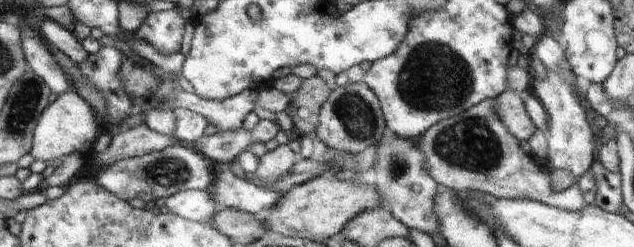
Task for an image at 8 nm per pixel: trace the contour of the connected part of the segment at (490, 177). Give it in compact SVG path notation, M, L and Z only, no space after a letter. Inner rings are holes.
M486 100L484 102L480 102L478 105L471 107L469 110L463 111L460 115L452 116L451 118L446 118L438 123L435 123L429 130L426 130L425 134L422 134L421 137L415 140L416 145L424 154L426 158L427 166L429 167L430 175L434 178L434 181L440 185L441 189L453 190L458 193L465 193L466 190L470 188L474 188L476 190L480 190L481 192L486 192L487 194L491 194L494 198L506 198L507 200L513 199L527 199L534 200L543 204L548 204L550 206L554 206L555 208L562 208L566 211L577 212L583 210L586 206L594 205L594 201L589 203L585 200L585 197L582 195L583 191L580 189L580 186L576 183L570 186L568 189L564 191L557 192L553 190L550 181L550 173L546 169L542 169L538 166L534 160L530 158L530 155L527 154L520 145L520 141L518 141L507 129L504 127L504 124L501 123L495 109L493 108L493 100Z

